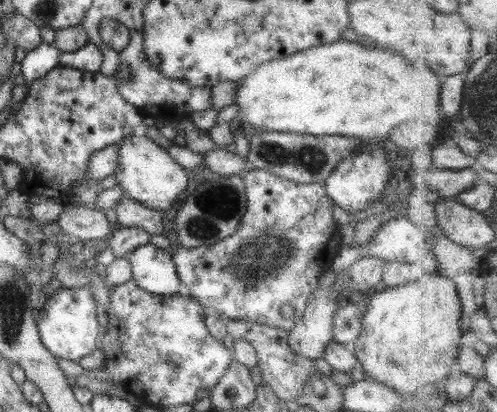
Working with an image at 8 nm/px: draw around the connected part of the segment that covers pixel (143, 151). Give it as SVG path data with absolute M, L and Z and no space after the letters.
M140 130L127 134L116 144L116 165L113 176L125 196L142 206L160 212L171 208L175 197L187 186L187 170L179 166Z

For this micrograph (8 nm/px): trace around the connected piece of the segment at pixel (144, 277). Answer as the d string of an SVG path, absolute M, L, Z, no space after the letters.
M147 243L137 246L126 259L131 267L131 280L139 289L163 296L182 292L167 249Z

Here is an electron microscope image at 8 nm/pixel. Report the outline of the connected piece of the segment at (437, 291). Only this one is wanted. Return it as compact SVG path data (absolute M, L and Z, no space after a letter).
M429 268L418 269L409 283L395 287L387 287L383 292L379 292L378 294L371 293L369 295L369 304L360 320L360 331L354 340L353 352L355 359L358 361L357 364L360 364L366 378L371 378L381 384L385 384L398 394L410 396L414 394L414 391L432 391L437 394L441 385L446 382L451 372L457 368L459 340L461 340L461 336L463 336L463 330L461 330L461 322L463 322L463 320L461 320L461 318L463 318L463 304L461 304L461 300L459 300L457 284L455 284L453 280L443 277Z

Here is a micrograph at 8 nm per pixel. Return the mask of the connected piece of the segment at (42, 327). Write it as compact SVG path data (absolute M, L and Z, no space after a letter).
M64 288L47 297L37 310L39 341L55 359L79 361L96 350L99 327L95 320L95 303L90 289Z

